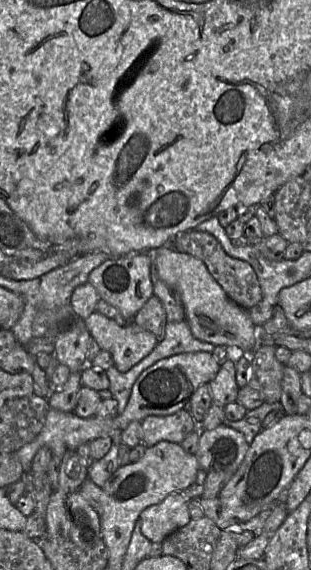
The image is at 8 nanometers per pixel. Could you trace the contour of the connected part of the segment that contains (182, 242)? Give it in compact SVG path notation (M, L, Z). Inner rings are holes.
M189 230L176 235L171 243L167 245L171 245L178 252L202 260L228 298L240 307L249 310L262 300L261 285L253 267L245 261L229 256L212 234Z

